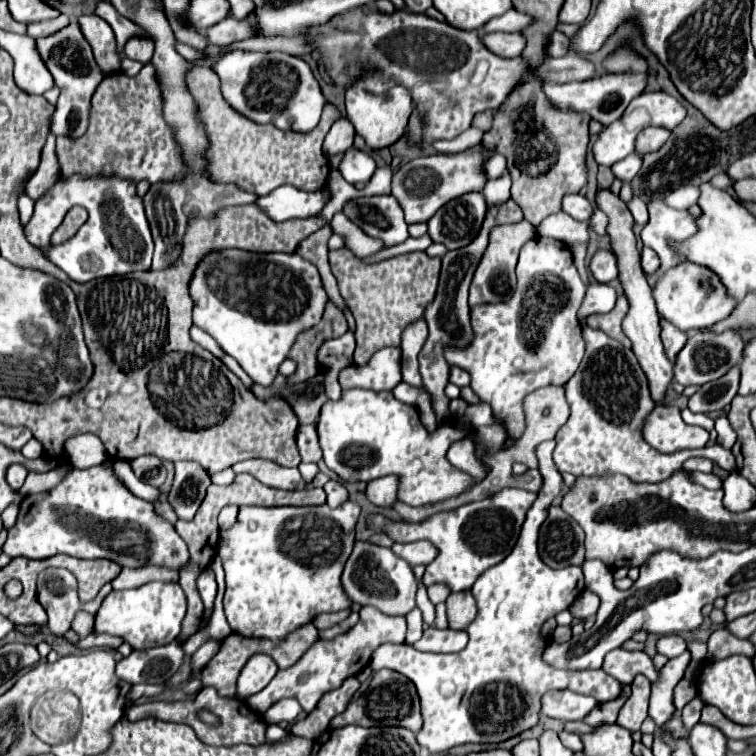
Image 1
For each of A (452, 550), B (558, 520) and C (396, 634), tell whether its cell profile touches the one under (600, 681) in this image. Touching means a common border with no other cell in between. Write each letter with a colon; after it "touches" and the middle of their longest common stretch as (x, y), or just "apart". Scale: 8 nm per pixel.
A: touches (513, 546)
B: touches (537, 547)
C: touches (380, 645)

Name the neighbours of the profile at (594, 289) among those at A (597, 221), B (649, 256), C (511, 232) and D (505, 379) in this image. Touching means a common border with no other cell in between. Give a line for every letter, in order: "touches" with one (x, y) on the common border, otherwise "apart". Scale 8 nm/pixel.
A: apart
B: apart
C: apart
D: touches (580, 305)

